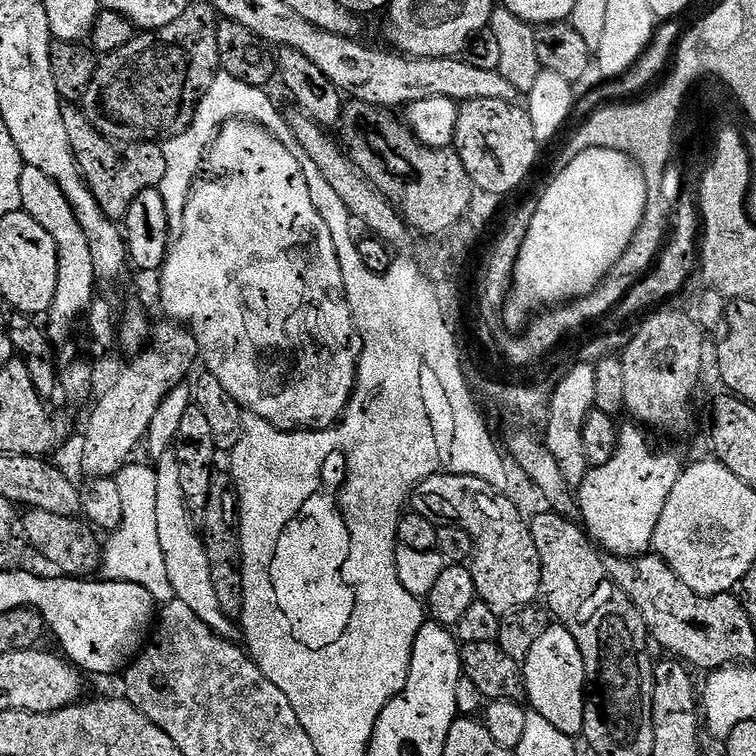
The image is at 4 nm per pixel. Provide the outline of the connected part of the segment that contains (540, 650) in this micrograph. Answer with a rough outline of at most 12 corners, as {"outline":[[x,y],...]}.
{"outline":[[553,623],[522,661],[531,711],[584,730],[586,681],[574,634]]}

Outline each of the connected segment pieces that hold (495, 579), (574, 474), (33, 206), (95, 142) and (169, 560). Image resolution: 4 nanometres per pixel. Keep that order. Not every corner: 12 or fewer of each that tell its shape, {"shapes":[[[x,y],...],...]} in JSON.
{"shapes":[[[439,472],[411,511],[455,522],[474,545],[479,603],[535,605],[542,578],[529,521],[476,476]],[[573,363],[546,404],[542,439],[569,486],[586,478],[582,426],[595,367]],[[22,170],[21,209],[58,246],[46,335],[63,350],[97,299],[90,242],[42,170]],[[61,107],[102,214],[122,222],[166,178],[159,143],[107,140],[83,107]],[[174,452],[155,461],[158,542],[176,599],[215,635],[238,624],[218,603]]]}

